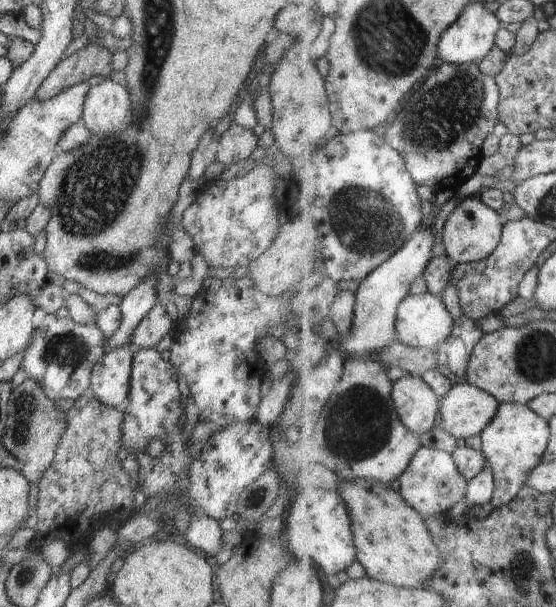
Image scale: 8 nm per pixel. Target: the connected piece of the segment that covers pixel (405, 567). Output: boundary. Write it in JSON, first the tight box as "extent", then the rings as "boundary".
{"extent":[341,480,443,589],"boundary":[[[351,480],[341,492],[343,498],[347,498],[347,504],[351,504],[349,512],[355,512],[355,542],[359,548],[359,562],[363,562],[369,576],[395,584],[399,588],[419,589],[427,586],[429,580],[442,568],[443,561],[426,517],[414,505],[409,504],[400,491],[393,490],[389,483],[381,480]]]}

